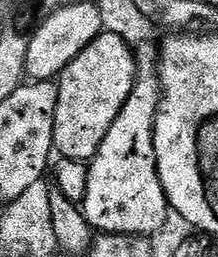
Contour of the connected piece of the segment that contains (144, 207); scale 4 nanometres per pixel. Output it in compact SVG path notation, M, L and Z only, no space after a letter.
M143 45L137 49L135 68L133 91L129 91L129 99L125 99L125 107L121 107L121 115L113 119L113 127L109 127L109 135L105 135L97 155L89 163L89 187L81 208L92 230L99 233L120 233L150 238L165 223L169 210L167 196L161 187L155 162L155 146L151 144L151 135L155 132L155 112L158 111L161 100L156 46Z

